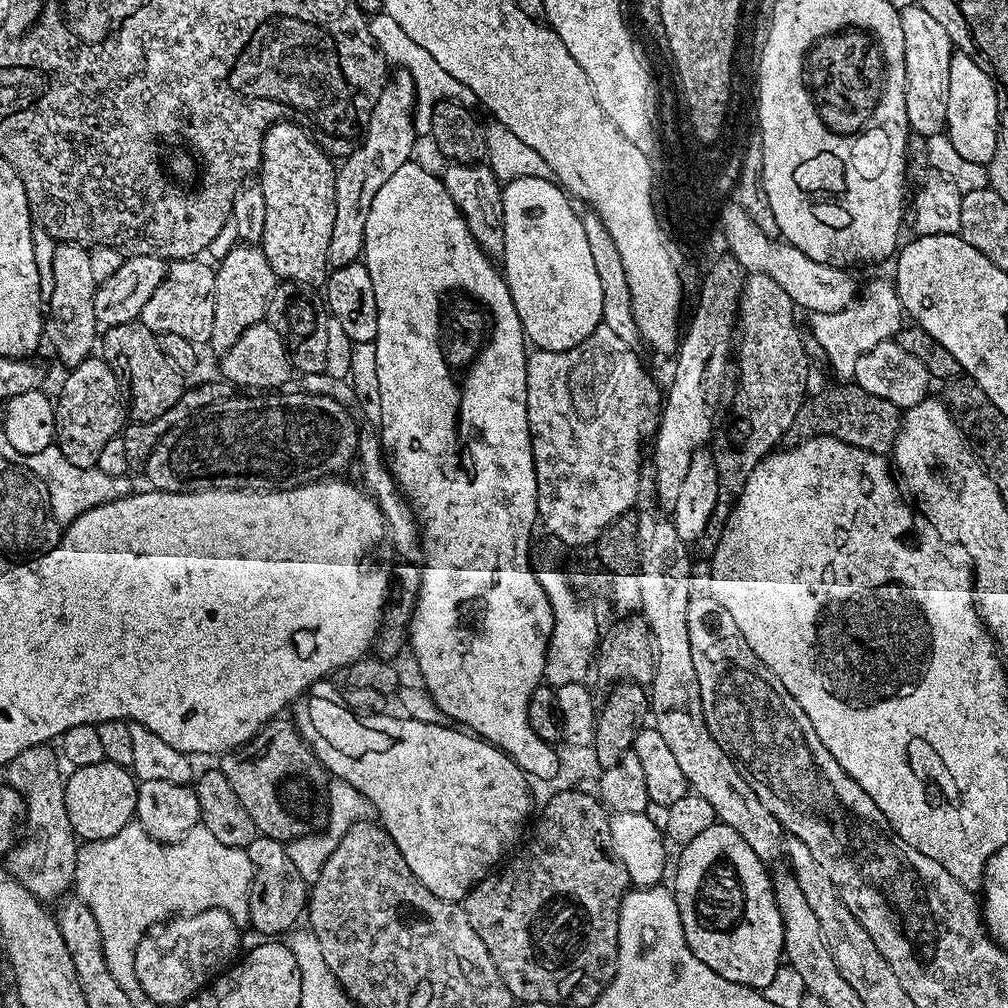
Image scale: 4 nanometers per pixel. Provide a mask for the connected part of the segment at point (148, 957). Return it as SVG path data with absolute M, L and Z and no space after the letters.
M221 908L177 914L162 924L152 925L141 938L134 958L134 970L142 990L162 1006L183 1006L191 996L232 967L242 952L240 930L241 925Z

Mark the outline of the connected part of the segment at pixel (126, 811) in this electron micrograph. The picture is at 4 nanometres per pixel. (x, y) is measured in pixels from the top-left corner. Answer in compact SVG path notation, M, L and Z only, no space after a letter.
M106 759L94 766L73 769L64 783L66 812L72 831L84 842L102 841L118 834L136 815L138 788L138 782L129 769Z

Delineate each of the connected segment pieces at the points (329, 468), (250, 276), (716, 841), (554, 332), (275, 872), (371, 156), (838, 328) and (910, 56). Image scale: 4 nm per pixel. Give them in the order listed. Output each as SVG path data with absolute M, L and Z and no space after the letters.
M296 390L289 396L280 395L284 394L232 394L226 400L217 400L215 404L200 409L183 427L170 429L142 465L142 471L152 483L149 485L158 492L205 492L211 488L229 488L243 492L280 492L284 488L297 488L303 484L313 484L315 480L327 480L344 474L348 463L353 463L359 446L358 424L356 420L352 421L352 412L334 398L312 395L303 390Z
M236 246L220 260L220 268L215 269L214 278L214 330L210 348L216 354L227 352L229 346L238 342L238 338L250 326L261 323L268 311L268 299L272 297L278 278L266 262L264 253L256 246Z
M719 822L712 824L710 830L702 830L702 834L698 834L698 838L694 838L689 844L683 845L679 852L680 861L676 864L674 895L678 906L678 914L682 918L682 930L686 934L686 942L690 946L690 950L694 950L694 954L698 958L702 958L702 962L706 962L706 966L710 966L710 970L714 970L714 974L722 974L722 978L730 978L730 982L738 982L742 986L757 990L763 990L766 986L770 986L770 981L774 979L774 974L780 969L782 963L784 923L772 893L772 877L769 869L764 869L767 868L765 861L760 860L758 854L754 854L754 850L750 850L750 846L746 846L746 838L742 838L742 834L738 834L738 830Z
M517 174L509 184L507 181L503 185L503 189L502 275L514 298L527 343L551 352L570 350L581 344L602 322L602 286L590 255L590 245L586 243L586 230L582 230L581 213L572 209L573 201L555 179Z
M257 835L254 842L246 849L250 862L255 868L252 885L249 890L249 916L247 923L256 932L261 932L264 938L280 938L283 932L291 933L296 923L301 923L308 907L308 897L310 895L310 885L298 874L294 862L290 862L290 854L287 847L281 841L270 838L269 836Z
M405 70L395 71L388 85L381 91L375 110L370 114L363 140L349 156L343 157L342 163L337 167L334 234L330 234L328 251L328 263L332 268L354 264L361 259L366 238L366 218L370 214L374 194L382 190L382 182L387 182L390 174L398 170L398 166L413 159L412 151L415 150L418 139L414 123L415 104L418 104L418 97L412 75Z
M872 280L868 285L863 285L862 291L850 306L837 312L811 313L812 336L816 339L818 347L824 351L832 372L837 376L837 381L848 382L854 377L854 366L858 366L858 358L874 346L893 339L902 327L902 309L900 299L896 293L895 283L888 280Z
M914 2L900 9L902 46L906 56L906 118L911 131L939 136L947 129L946 105L950 103L950 62L954 45L950 34L931 14Z

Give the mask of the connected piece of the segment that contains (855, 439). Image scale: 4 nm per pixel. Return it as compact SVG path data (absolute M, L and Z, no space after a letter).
M836 386L821 396L809 395L798 410L791 431L800 436L816 436L826 434L837 436L856 448L873 448L880 452L889 447L900 431L902 419L901 409L882 398L874 398L874 394L866 394L866 390L855 386Z

